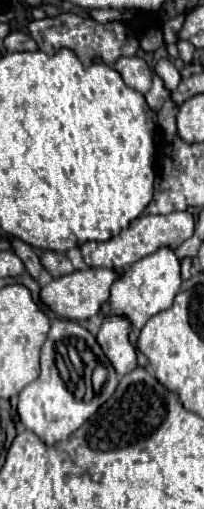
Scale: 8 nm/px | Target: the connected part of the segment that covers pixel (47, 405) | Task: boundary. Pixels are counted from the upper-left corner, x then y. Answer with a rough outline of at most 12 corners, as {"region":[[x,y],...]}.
{"region":[[55,339],[41,373],[19,393],[21,423],[45,445],[69,439],[117,389],[77,399],[55,365]]}

